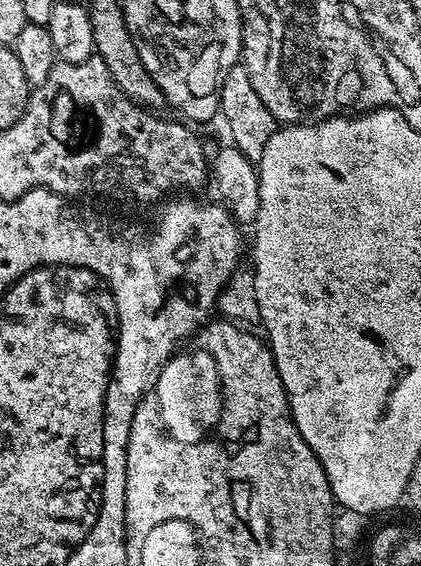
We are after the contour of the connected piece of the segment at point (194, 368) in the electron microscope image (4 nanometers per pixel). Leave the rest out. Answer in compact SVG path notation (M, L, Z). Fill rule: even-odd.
M194 350L187 353L183 351L170 357L153 389L167 434L182 444L197 444L206 438L219 423L222 407L219 365L209 352Z

